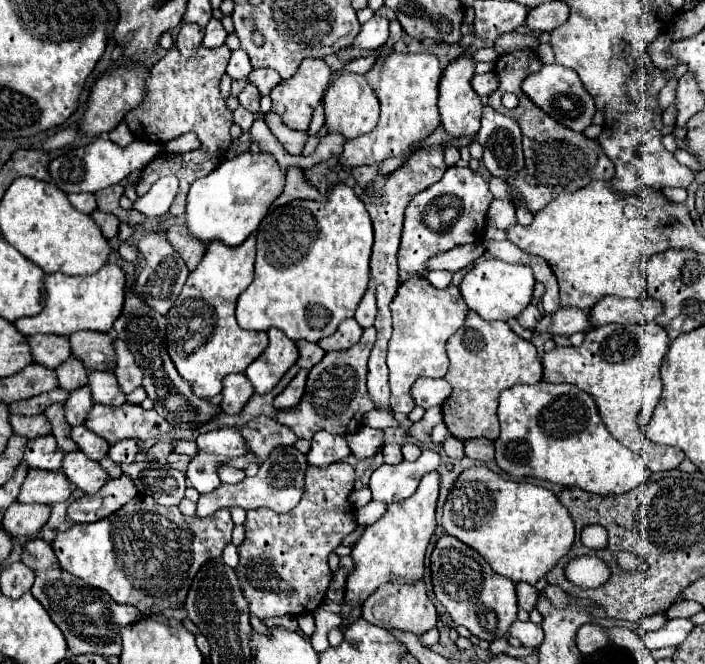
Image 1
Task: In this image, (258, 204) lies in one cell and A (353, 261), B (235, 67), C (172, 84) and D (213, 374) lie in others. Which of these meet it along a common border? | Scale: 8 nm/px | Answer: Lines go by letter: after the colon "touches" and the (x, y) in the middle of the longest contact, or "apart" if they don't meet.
A: touches (260, 221)
B: apart
C: touches (215, 168)
D: touches (229, 245)

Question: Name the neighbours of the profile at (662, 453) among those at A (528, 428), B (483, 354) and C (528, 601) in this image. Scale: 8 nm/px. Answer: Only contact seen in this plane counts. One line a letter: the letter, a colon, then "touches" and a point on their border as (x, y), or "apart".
A: touches (602, 419)
B: touches (542, 369)
C: apart

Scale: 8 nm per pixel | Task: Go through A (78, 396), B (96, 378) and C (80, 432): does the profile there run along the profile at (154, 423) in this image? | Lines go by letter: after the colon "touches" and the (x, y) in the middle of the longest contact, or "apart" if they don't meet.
A: touches (87, 413)
B: touches (109, 405)
C: touches (96, 434)

